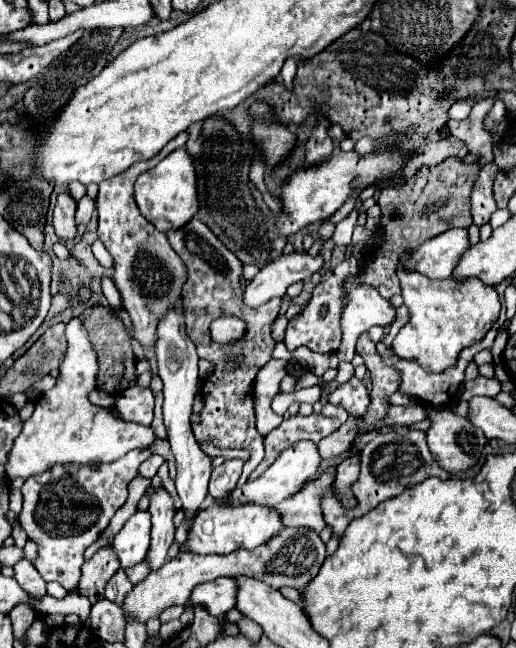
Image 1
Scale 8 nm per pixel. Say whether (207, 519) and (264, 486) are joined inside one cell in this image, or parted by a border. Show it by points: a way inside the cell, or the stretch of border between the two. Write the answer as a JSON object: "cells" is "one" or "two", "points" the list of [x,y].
{"cells":"two","points":[[220,501],[223,502],[225,505],[231,505],[231,507],[240,507],[241,505],[264,505],[271,507]]}

